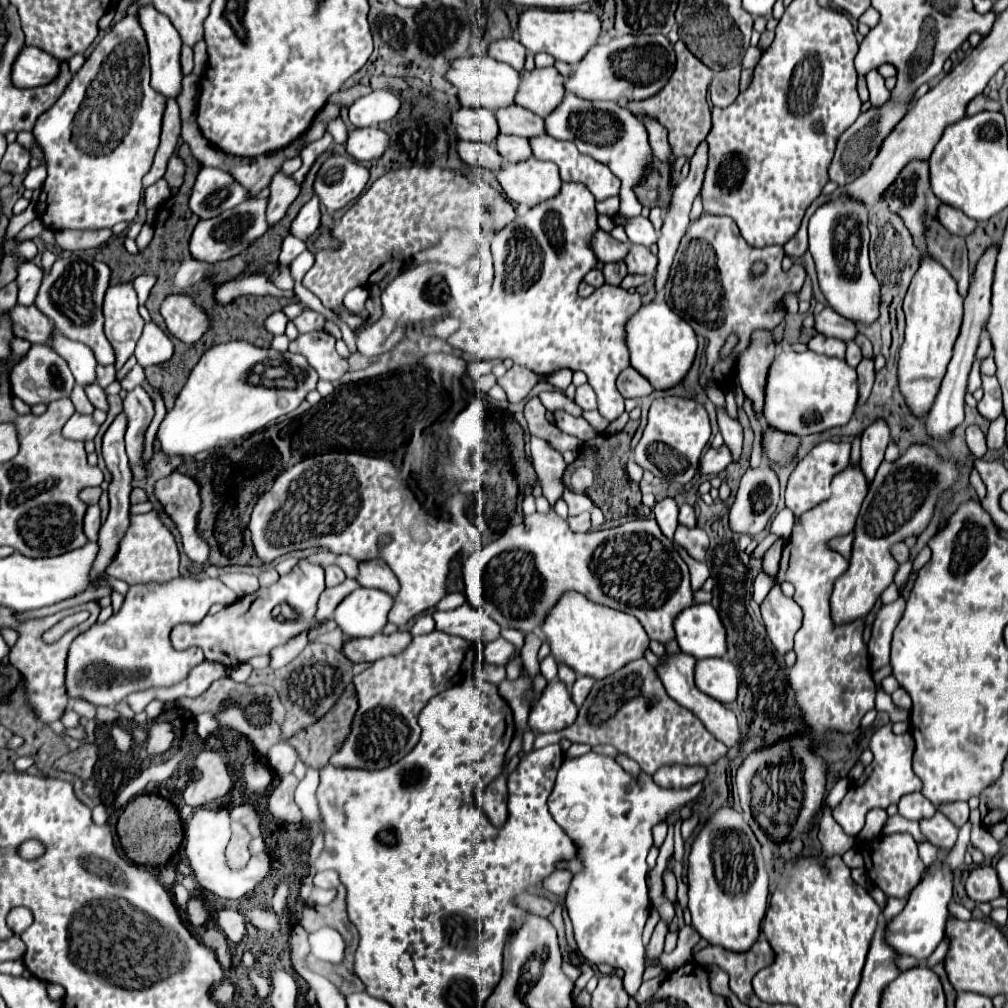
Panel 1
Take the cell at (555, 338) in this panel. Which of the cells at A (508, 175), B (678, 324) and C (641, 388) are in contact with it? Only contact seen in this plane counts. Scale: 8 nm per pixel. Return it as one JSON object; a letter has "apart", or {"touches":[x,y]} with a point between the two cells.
{"A":{"touches":[549,198]},"B":{"touches":[624,334]},"C":{"touches":[616,385]}}

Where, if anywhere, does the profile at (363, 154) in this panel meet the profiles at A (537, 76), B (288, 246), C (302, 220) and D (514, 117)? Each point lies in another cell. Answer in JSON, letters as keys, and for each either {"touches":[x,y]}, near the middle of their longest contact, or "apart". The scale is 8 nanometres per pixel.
{"A":"apart","B":"apart","C":"apart","D":"apart"}

